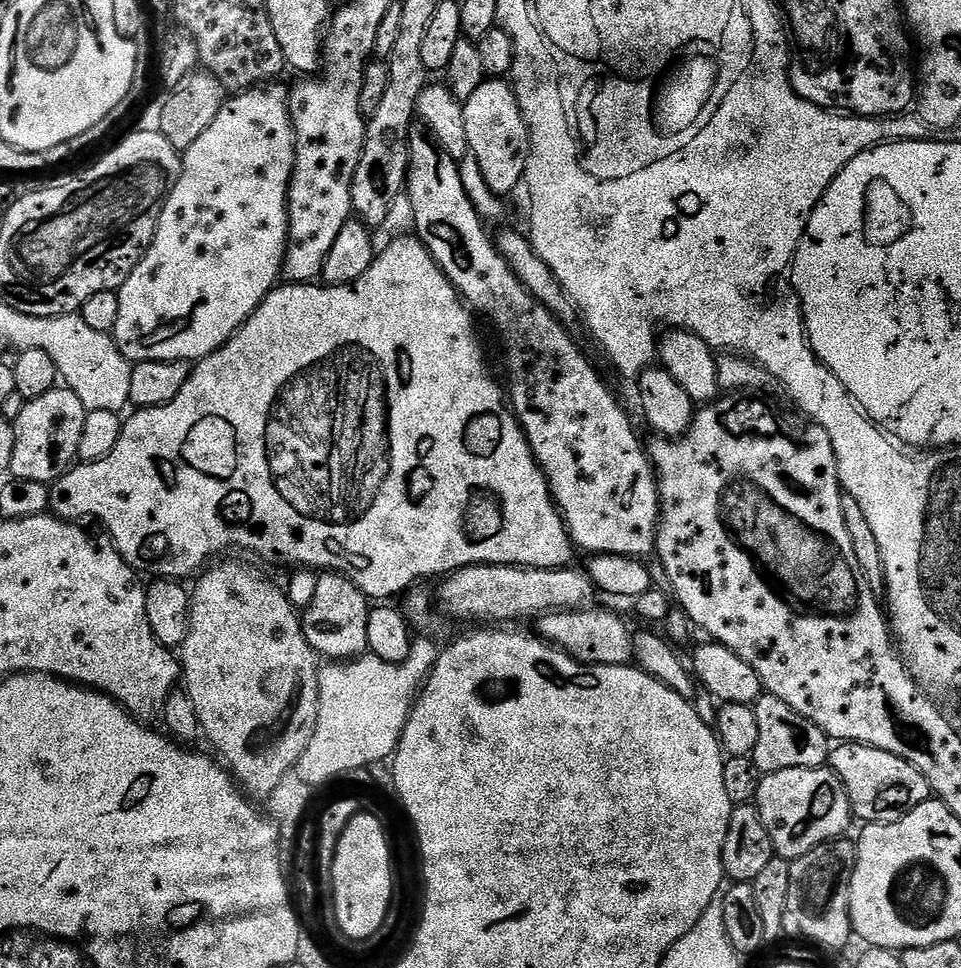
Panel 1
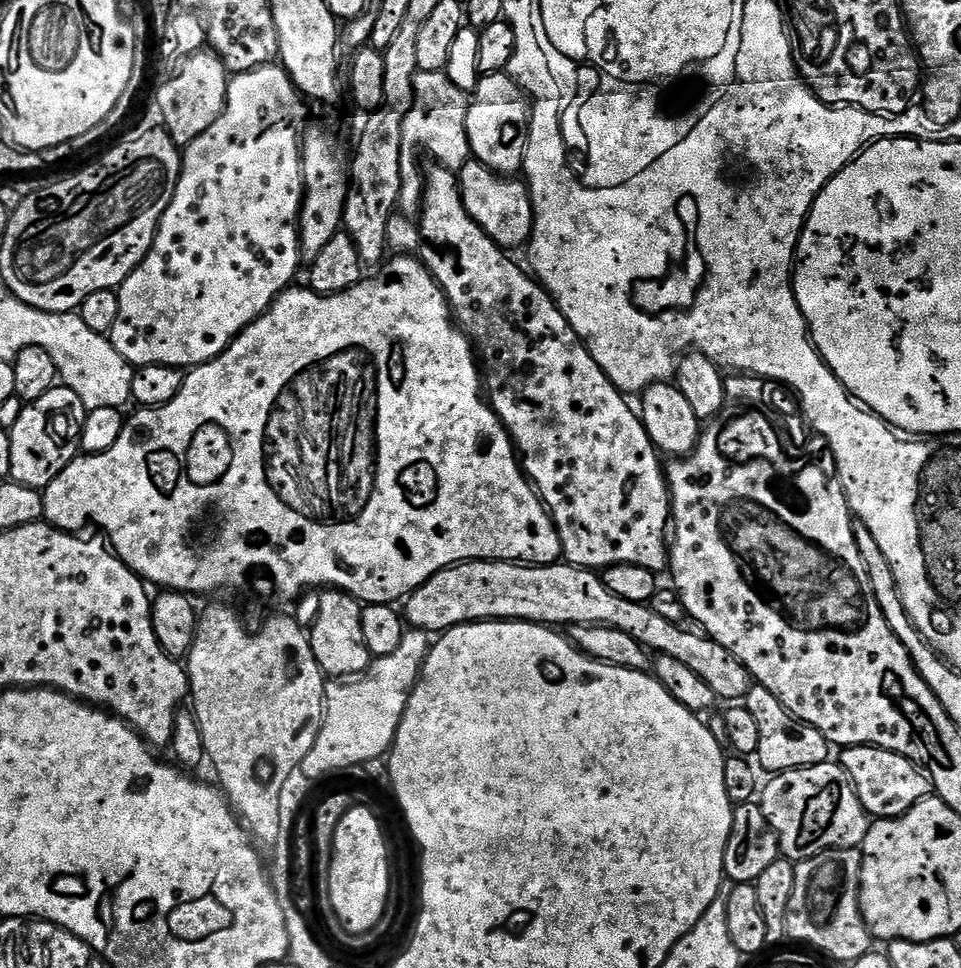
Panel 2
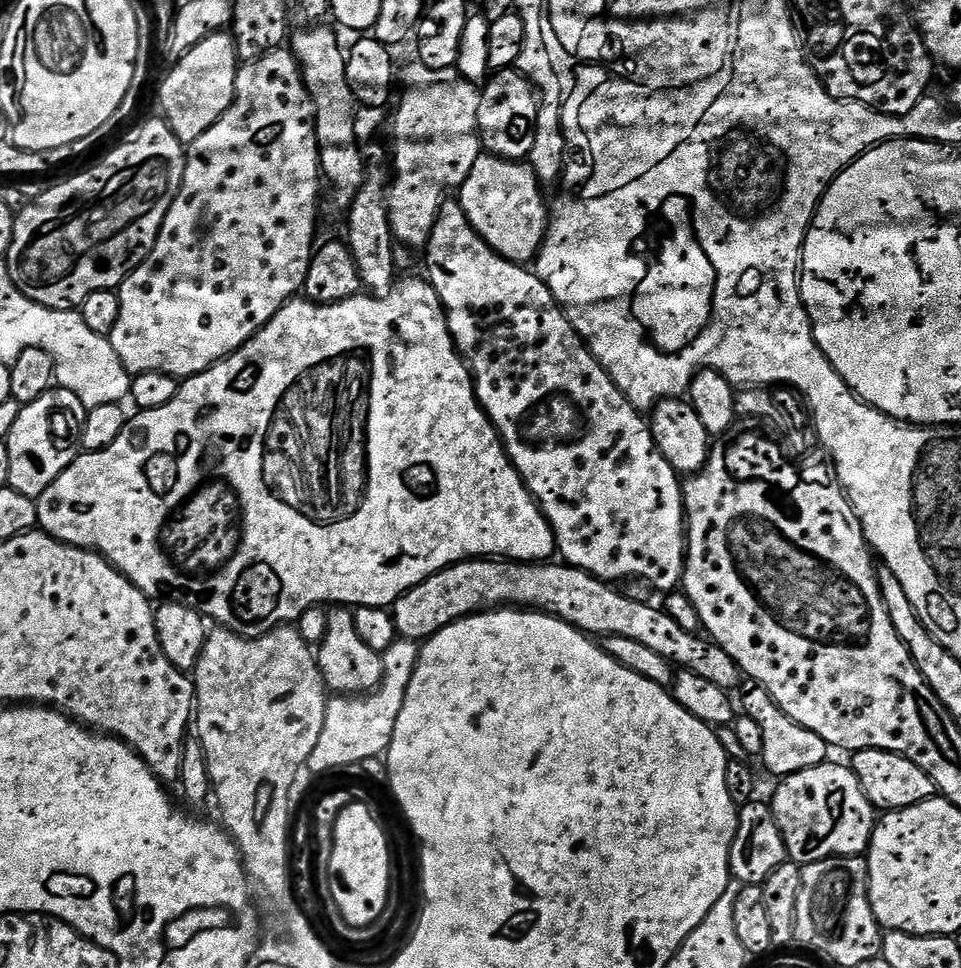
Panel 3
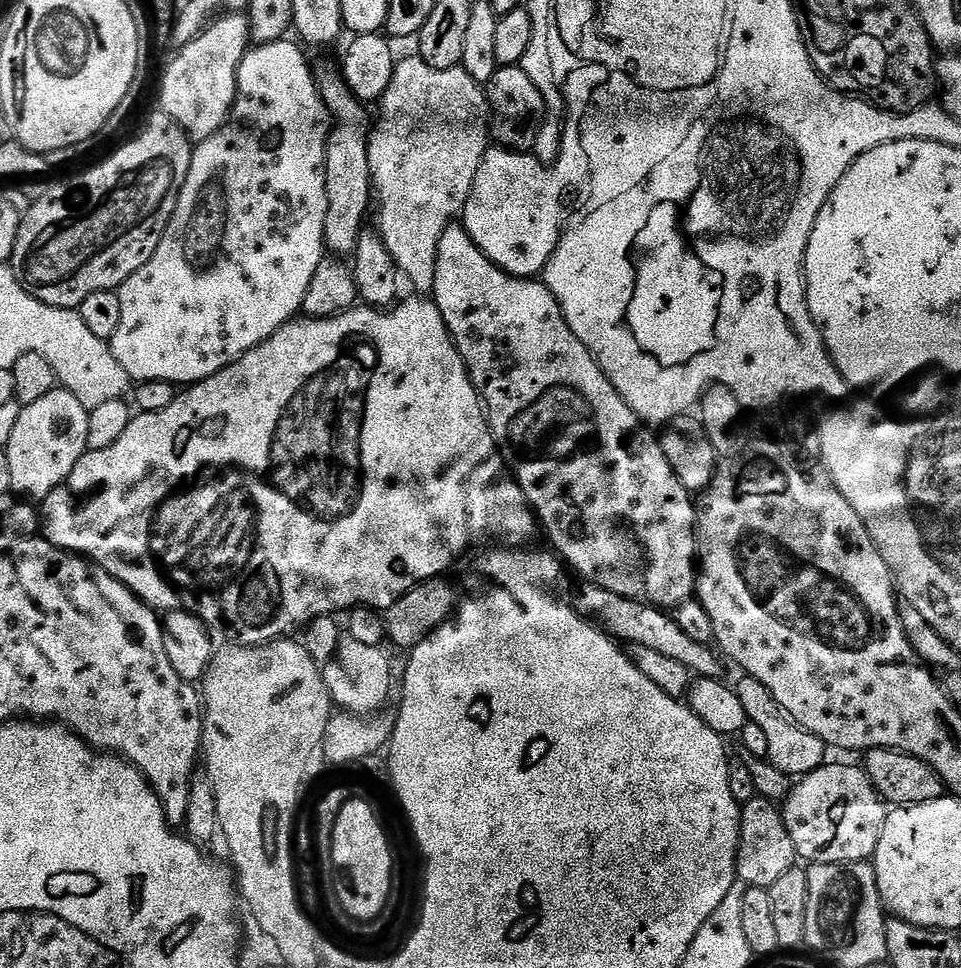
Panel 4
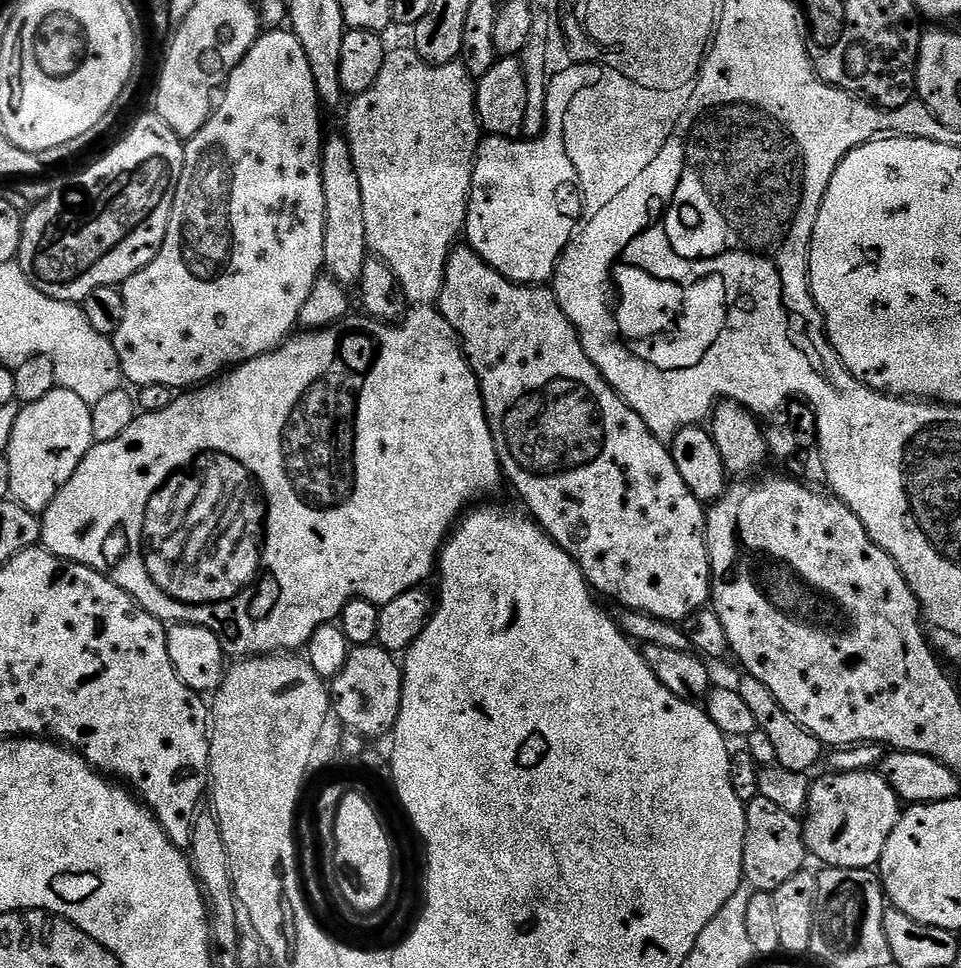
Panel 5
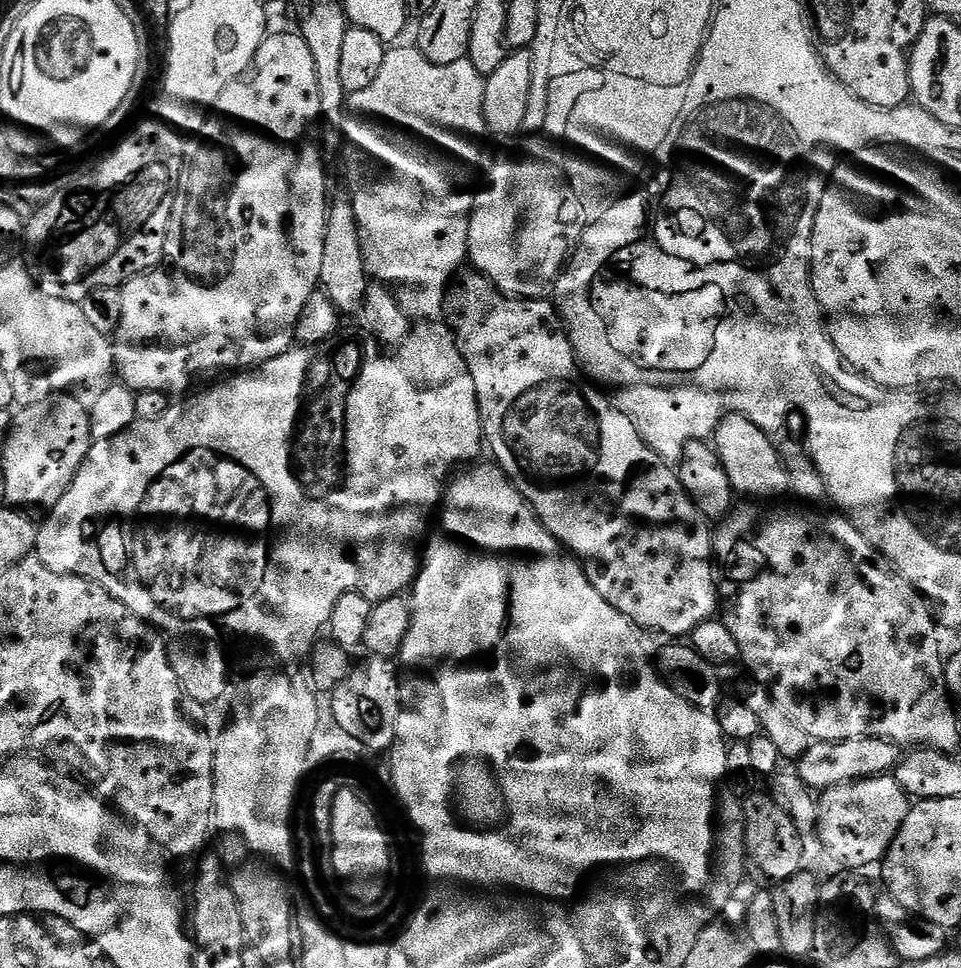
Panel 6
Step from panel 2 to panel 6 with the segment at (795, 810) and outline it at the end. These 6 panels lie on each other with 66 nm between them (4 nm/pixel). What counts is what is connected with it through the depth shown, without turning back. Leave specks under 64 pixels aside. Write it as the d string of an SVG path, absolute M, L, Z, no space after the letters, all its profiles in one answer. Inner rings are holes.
M895 775L872 776L868 780L855 780L849 784L839 784L836 788L825 788L819 793L819 827L818 840L830 854L848 870L859 870L870 863L883 861L890 850L902 822L906 822L910 797L898 786Z

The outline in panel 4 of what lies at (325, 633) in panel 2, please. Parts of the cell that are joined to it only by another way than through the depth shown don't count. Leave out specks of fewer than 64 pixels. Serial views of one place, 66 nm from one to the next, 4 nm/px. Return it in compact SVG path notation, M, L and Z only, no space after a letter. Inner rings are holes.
M351 638L341 639L340 646L333 659L328 661L323 669L324 681L328 687L329 694L332 695L333 705L341 713L358 716L361 718L372 718L384 708L384 703L388 699L393 699L394 688L392 692L392 664L388 661L388 656L384 653L383 647L371 648L370 646L362 646L362 642L354 642Z

